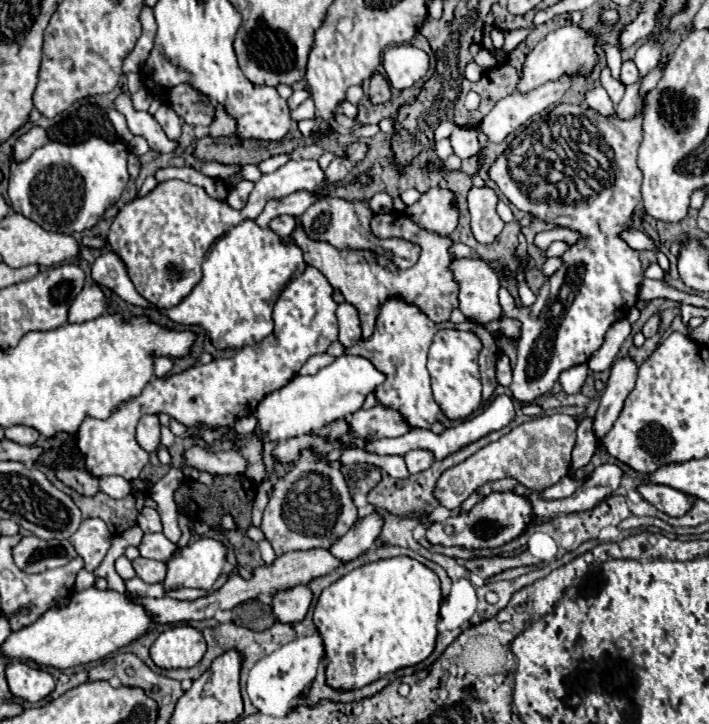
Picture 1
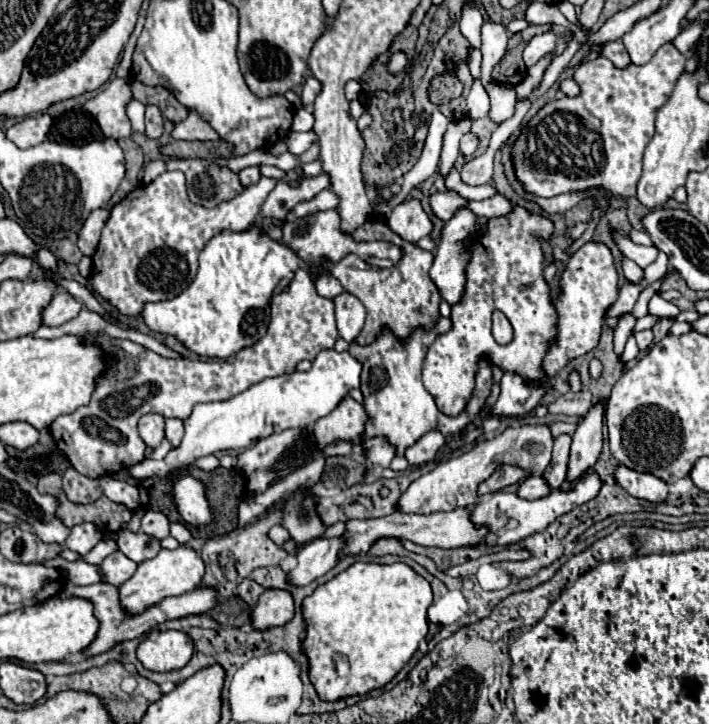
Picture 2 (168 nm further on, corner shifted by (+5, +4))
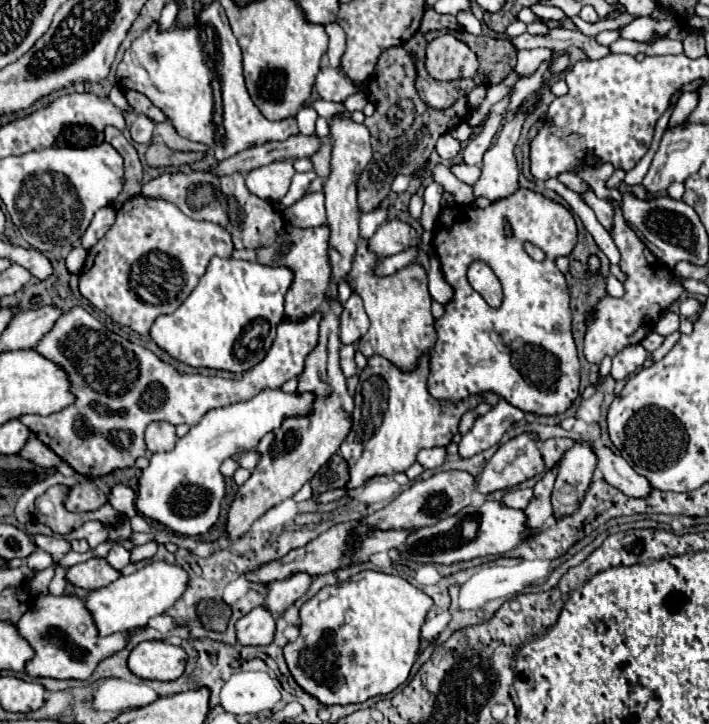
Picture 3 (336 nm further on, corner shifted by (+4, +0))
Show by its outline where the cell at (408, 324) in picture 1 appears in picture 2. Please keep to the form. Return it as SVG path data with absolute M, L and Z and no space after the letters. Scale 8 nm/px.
M385 328L375 342L367 346L359 346L357 342L351 342L349 354L355 356L363 364L363 374L361 374L361 392L365 396L365 410L369 414L369 422L365 424L365 434L363 438L371 436L385 436L395 448L397 454L403 456L403 452L415 444L423 434L429 430L439 430L445 438L453 438L455 434L463 432L467 424L475 422L479 416L481 408L485 406L485 400L491 394L493 386L493 374L491 374L491 362L487 358L479 360L479 370L477 370L477 384L473 390L473 396L465 408L455 418L445 416L433 402L433 396L425 390L421 382L421 364L427 354L427 348L431 342L439 336L439 330L431 328L415 328L407 338L397 338L391 334L389 328Z

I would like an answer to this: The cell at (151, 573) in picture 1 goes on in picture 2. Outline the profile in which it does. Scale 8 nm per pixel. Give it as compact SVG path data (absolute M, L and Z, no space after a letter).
M113 552L101 564L103 582L119 586L135 574L135 568L137 568L137 564L133 560L127 560L127 556L123 556L123 552Z

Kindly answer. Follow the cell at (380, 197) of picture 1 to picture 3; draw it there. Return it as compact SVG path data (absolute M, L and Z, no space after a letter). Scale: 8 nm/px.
M310 192L294 206L286 208L284 218L296 228L312 228L326 224L326 210L324 210L324 192Z

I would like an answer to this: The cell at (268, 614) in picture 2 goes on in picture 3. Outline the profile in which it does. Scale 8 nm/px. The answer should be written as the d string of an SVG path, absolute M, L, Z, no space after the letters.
M258 606L236 622L236 638L242 646L266 646L274 640L276 618L268 608Z

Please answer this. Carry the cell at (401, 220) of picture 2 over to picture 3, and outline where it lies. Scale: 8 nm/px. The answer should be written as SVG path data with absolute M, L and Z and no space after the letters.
M388 220L368 240L368 248L382 260L386 256L398 254L406 246L414 246L416 242L418 242L418 236L410 224L402 220Z

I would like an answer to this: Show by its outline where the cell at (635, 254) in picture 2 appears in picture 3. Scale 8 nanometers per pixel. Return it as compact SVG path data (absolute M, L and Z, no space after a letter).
M588 186L588 190L586 190L586 192L582 192L582 194L580 194L580 198L582 198L582 200L584 200L592 210L594 210L594 214L596 214L598 222L600 222L606 230L610 230L610 228L612 228L612 214L614 214L612 204L610 204L608 200L598 198L590 186Z

